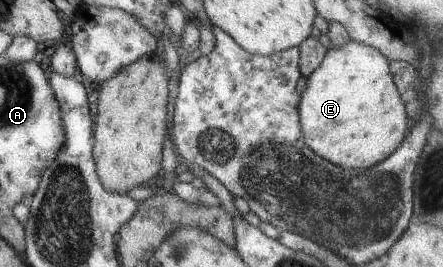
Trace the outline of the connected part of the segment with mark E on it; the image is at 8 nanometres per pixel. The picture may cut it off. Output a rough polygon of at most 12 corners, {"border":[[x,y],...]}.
{"border":[[328,49],[297,104],[306,146],[345,169],[406,132],[389,60]]}

